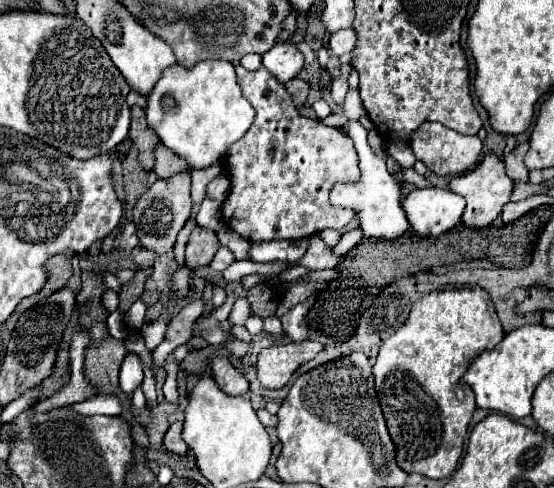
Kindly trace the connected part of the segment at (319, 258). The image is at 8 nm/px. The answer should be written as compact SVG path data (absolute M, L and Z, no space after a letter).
M313 234L313 236L309 238L309 246L307 246L305 256L303 256L301 260L297 260L297 262L293 264L293 268L295 268L295 266L303 266L303 268L309 268L309 270L325 270L325 268L335 268L339 260L341 260L341 258L337 258L337 256L333 256L333 254L329 252L329 248L327 248L327 244L321 240L321 236L319 236L319 234Z

